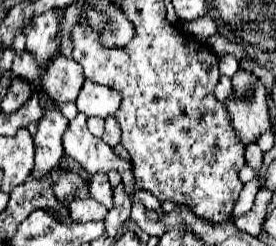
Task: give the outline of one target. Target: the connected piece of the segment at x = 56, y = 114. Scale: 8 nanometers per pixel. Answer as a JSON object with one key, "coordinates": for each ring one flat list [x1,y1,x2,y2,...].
{"coordinates":[[46,95,40,97,40,103,44,107,44,117,40,119,38,133,34,137,36,163,34,163,34,171,30,173,30,177,34,179,46,177,54,169,54,165,60,161,62,151,64,151,62,135,68,127,68,119,56,109,56,105,50,103]]}

